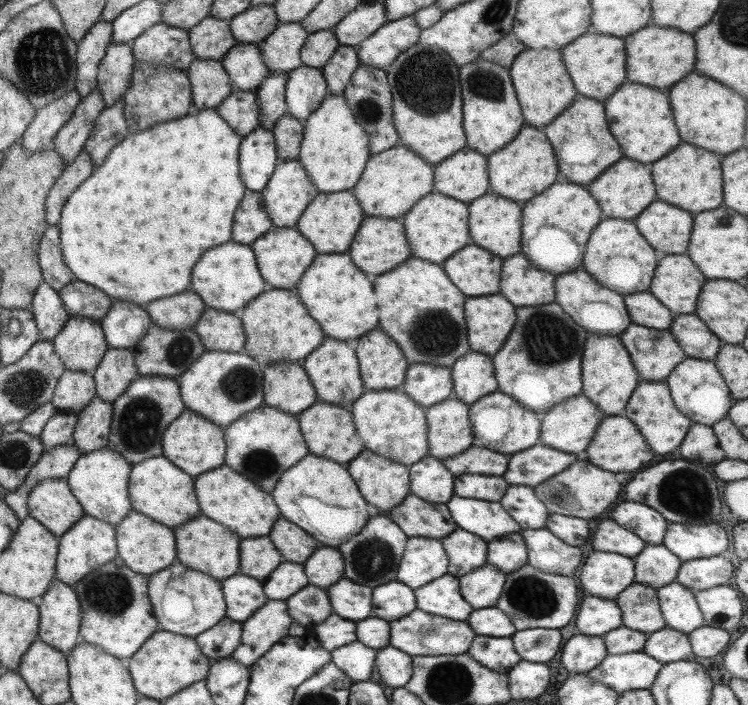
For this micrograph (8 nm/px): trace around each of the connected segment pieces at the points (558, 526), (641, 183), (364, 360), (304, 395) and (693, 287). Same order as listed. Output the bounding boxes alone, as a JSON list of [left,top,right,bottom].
[[544,513,589,546],[587,159,656,221],[352,330,408,390],[261,362,318,417],[649,256,705,314]]

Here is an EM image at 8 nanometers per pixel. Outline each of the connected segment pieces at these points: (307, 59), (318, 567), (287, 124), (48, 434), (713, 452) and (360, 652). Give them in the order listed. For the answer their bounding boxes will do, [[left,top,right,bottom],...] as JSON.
[[300,30,339,69],[302,545,343,589],[273,113,302,161],[38,411,76,450],[676,423,724,464],[330,640,375,682]]

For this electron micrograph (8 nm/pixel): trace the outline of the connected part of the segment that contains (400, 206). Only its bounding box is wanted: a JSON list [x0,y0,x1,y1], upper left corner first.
[352,144,433,219]

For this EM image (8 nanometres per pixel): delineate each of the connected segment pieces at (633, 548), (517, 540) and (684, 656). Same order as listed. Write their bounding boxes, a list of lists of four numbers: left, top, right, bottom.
[[593,520,645,559],[486,533,527,575],[642,626,692,664]]

